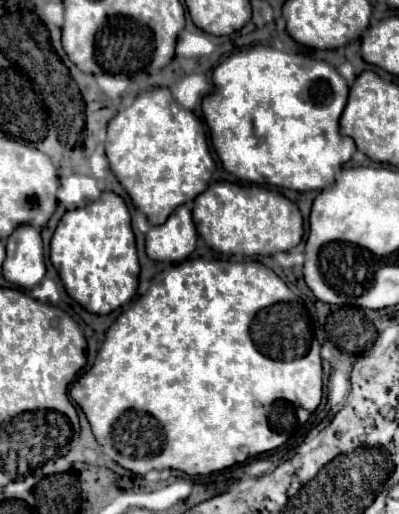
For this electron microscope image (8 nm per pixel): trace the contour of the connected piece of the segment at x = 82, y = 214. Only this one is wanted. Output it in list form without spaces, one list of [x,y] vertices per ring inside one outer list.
[[[104,191],[98,201],[64,213],[52,235],[50,261],[60,273],[68,295],[86,311],[108,315],[128,303],[138,287],[140,263],[124,199],[112,191]]]

